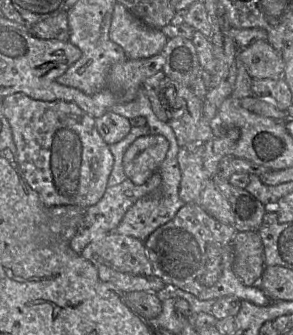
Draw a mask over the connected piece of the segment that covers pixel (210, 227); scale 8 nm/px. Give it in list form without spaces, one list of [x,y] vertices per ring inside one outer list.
[[[191,203],[184,205],[172,220],[158,227],[144,241],[144,244],[154,274],[166,285],[189,292],[199,300],[216,300],[221,297],[235,296],[241,301],[266,306],[272,300],[263,293],[259,283],[253,286],[244,285],[234,273],[233,267],[223,267],[221,277],[213,286],[206,287],[199,283],[199,277],[205,272],[207,244],[233,245],[236,232],[234,226],[222,224],[199,205]]]

